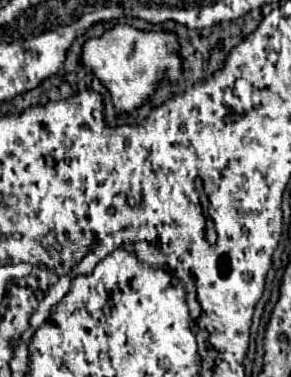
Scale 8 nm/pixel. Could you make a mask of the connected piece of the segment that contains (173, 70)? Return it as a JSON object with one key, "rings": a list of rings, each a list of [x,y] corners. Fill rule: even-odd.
{"rings":[[[118,24],[102,38],[92,38],[82,50],[82,62],[88,66],[96,78],[100,78],[112,94],[114,108],[118,112],[132,112],[144,98],[154,92],[158,80],[166,78],[170,82],[178,80],[182,74],[182,60],[178,56],[176,34],[166,32],[140,32],[132,26]]]}

